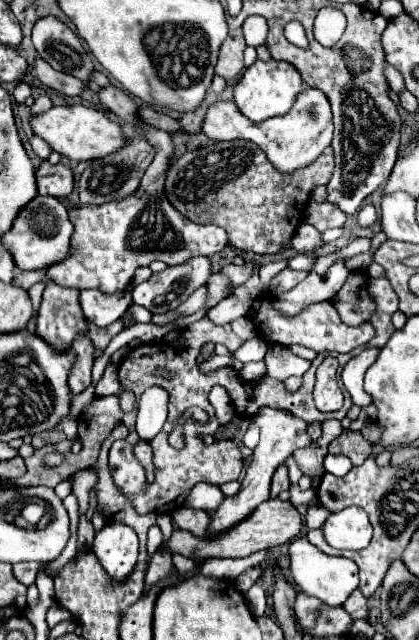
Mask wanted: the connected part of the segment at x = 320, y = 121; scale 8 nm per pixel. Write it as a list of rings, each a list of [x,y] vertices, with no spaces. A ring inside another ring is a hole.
[[[304,86],[304,90],[296,96],[294,108],[286,116],[270,118],[264,122],[252,122],[246,120],[246,116],[236,108],[234,102],[214,102],[204,116],[202,132],[212,140],[250,140],[258,144],[274,168],[280,172],[294,172],[298,168],[304,168],[312,164],[326,146],[332,142],[332,112],[330,102],[324,92]]]

